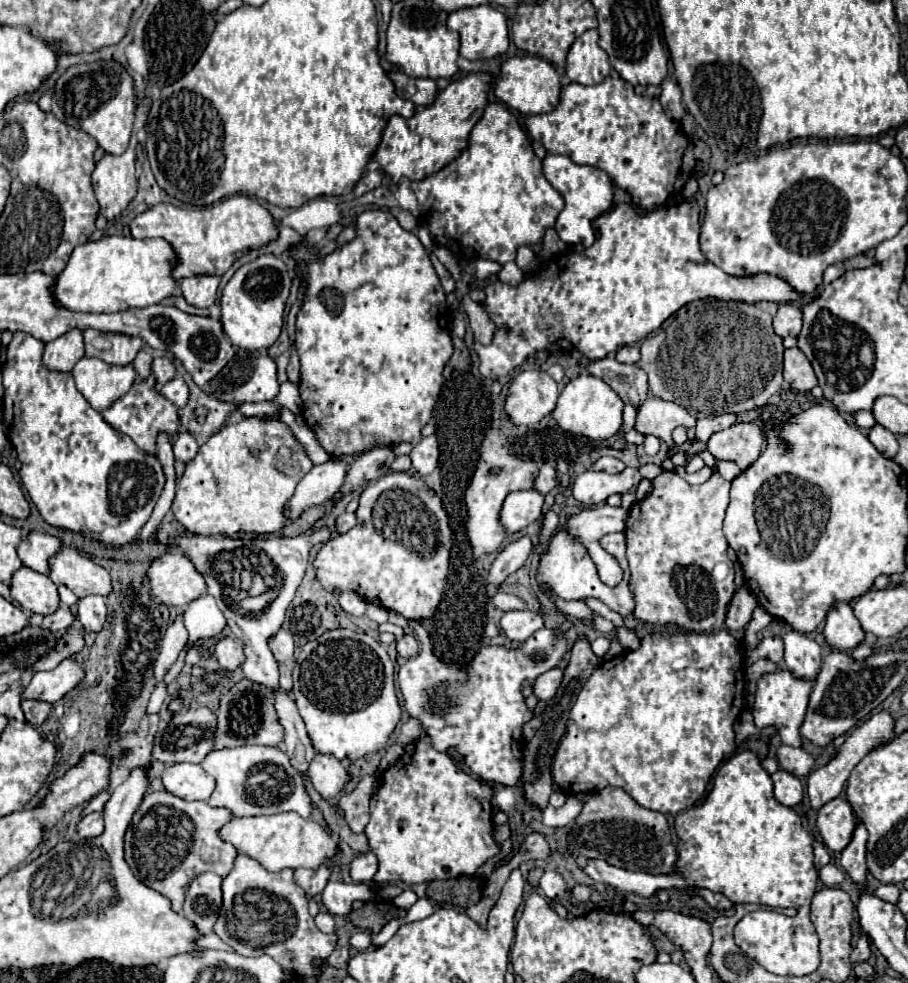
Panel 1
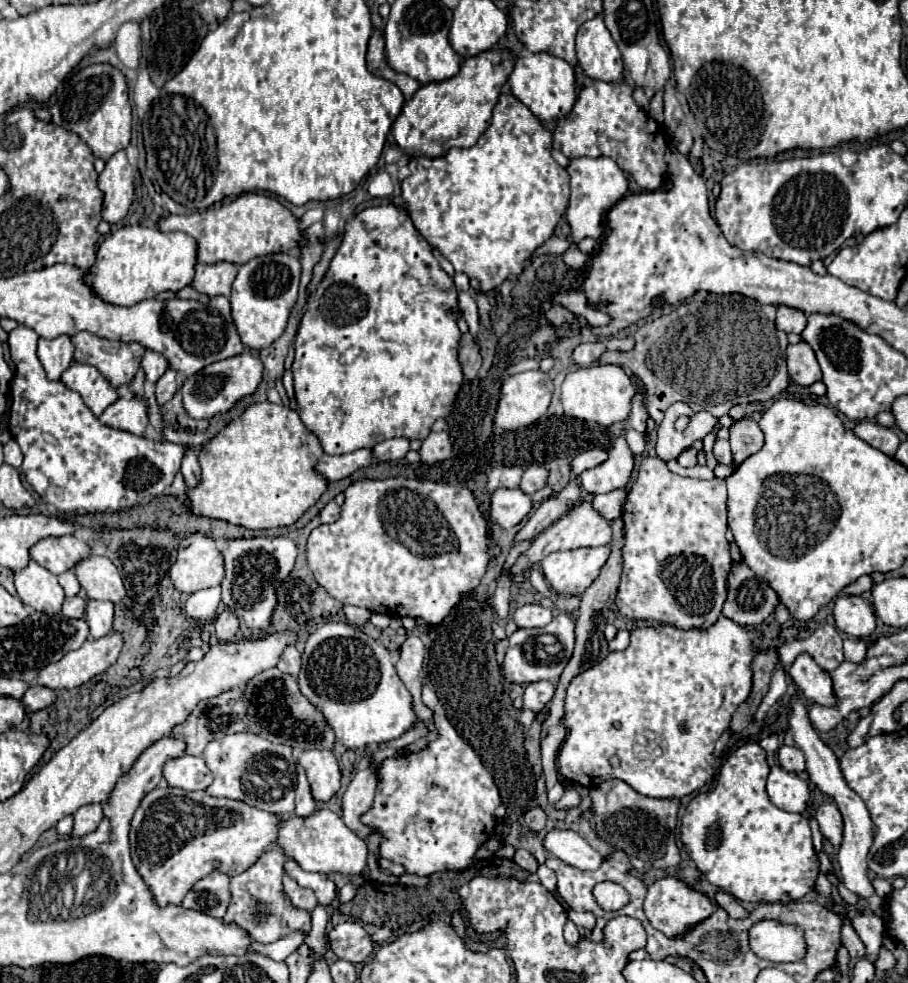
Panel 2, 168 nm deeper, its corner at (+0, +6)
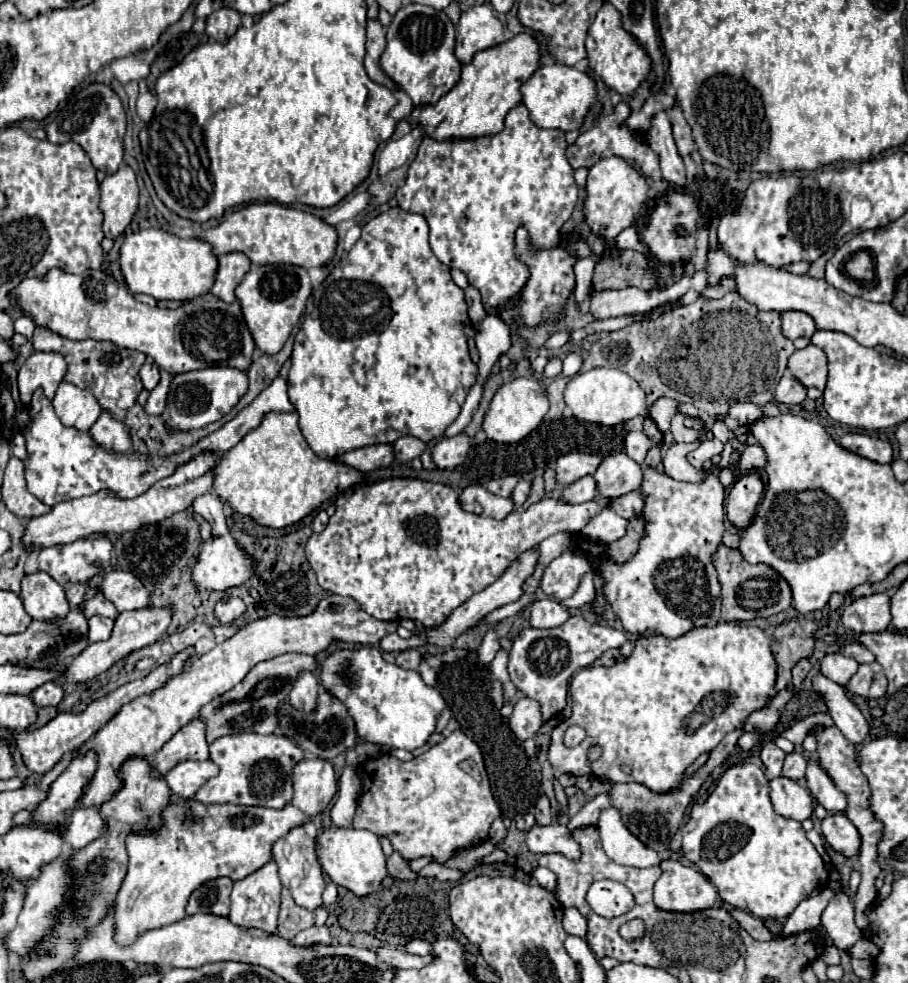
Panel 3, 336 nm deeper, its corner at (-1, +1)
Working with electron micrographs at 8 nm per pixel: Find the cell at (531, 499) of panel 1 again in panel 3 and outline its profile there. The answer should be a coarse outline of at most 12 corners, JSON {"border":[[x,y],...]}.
{"border":[[468,486],[464,510],[502,520],[516,510],[500,498],[482,486]]}

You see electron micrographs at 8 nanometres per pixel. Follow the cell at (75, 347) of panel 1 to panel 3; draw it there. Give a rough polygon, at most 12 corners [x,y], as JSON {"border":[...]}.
{"border":[[34,352],[18,372],[24,404],[42,388],[54,398],[68,366],[58,352]]}

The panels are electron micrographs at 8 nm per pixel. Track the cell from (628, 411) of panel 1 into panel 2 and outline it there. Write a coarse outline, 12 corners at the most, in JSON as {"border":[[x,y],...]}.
{"border":[[623,429],[607,461],[579,479],[587,493],[623,489],[633,453]]}

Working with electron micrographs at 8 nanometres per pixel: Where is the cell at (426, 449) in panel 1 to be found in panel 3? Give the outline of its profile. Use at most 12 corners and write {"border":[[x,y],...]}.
{"border":[[466,434],[432,446],[434,466],[452,470],[468,456]]}

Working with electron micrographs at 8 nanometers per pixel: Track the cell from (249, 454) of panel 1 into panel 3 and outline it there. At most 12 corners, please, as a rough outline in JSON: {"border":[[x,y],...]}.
{"border":[[268,412],[212,468],[214,492],[284,528],[362,482]]}

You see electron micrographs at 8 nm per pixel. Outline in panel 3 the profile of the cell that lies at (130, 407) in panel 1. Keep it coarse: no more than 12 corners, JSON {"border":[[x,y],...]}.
{"border":[[108,412],[90,428],[100,446],[114,452],[132,448],[128,426]]}

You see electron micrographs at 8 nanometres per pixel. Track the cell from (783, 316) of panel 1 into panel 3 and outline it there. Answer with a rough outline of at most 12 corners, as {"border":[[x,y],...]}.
{"border":[[804,312],[782,314],[782,334],[810,338],[814,320]]}

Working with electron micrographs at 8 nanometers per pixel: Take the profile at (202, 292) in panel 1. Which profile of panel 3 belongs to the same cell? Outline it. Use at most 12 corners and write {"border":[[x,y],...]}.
{"border":[[240,252],[218,258],[210,292],[234,302],[234,288],[250,270]]}

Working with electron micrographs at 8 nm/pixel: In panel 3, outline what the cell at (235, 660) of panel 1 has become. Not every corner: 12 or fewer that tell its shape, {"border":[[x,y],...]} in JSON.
{"border":[[240,598],[220,600],[214,608],[220,624],[232,624],[246,612]]}

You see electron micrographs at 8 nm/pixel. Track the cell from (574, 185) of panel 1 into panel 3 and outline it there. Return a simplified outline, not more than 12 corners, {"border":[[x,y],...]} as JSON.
{"border":[[618,156],[588,170],[584,212],[612,240],[644,216],[648,184]]}

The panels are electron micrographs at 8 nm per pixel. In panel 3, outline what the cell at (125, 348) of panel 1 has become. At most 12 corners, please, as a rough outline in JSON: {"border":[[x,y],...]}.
{"border":[[34,330],[34,348],[60,352],[66,382],[88,388],[122,420],[144,388],[146,356],[112,342]]}

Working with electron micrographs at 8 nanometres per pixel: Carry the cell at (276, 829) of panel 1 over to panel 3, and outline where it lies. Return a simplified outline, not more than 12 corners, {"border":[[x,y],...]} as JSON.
{"border":[[326,828],[316,838],[320,868],[356,896],[382,888],[378,836]]}

